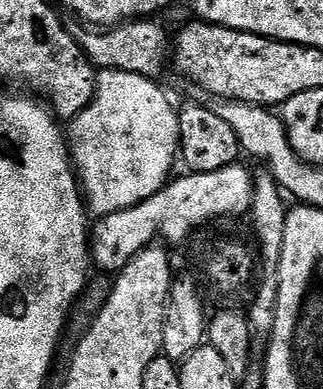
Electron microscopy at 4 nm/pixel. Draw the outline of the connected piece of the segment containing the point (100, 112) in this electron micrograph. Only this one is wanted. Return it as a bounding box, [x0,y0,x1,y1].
[68,70,179,216]

